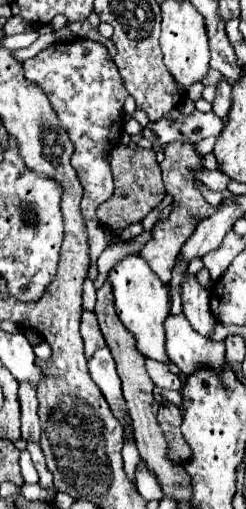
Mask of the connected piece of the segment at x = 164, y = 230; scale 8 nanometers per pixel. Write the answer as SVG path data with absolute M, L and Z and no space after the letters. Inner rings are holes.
M168 143L164 147L164 161L160 163L162 167L162 179L166 185L166 191L174 197L174 209L170 213L170 217L162 223L156 223L152 229L152 239L144 245L144 249L140 251L140 257L144 257L144 261L150 265L150 269L160 277L160 281L164 281L164 285L170 283L172 277L172 267L176 261L176 255L180 253L180 247L186 243L186 239L194 233L196 223L194 219L202 221L204 217L212 215L218 207L210 207L204 197L200 195L200 191L194 185L194 177L192 177L192 169L202 167L200 165L200 155L194 151L192 143Z

